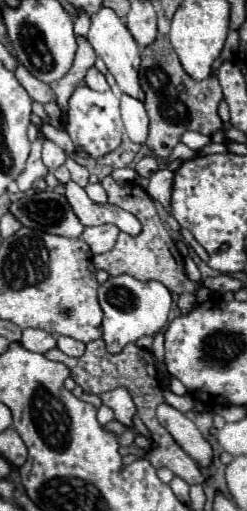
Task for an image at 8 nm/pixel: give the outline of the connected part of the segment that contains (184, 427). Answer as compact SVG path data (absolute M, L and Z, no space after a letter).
M162 402L158 404L156 416L160 420L160 424L172 434L172 438L178 442L178 446L192 458L198 462L198 466L208 466L212 460L212 448L210 444L204 440L204 436L200 434L200 430L194 426L194 422L190 418L186 418L182 412L178 412L176 408L172 408L170 404Z

